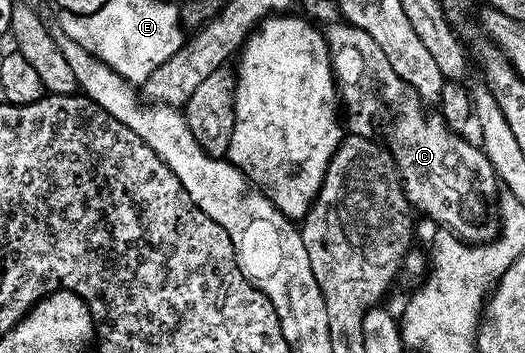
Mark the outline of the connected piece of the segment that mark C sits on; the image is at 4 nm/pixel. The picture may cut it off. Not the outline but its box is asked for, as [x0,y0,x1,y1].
[323,20,501,244]

